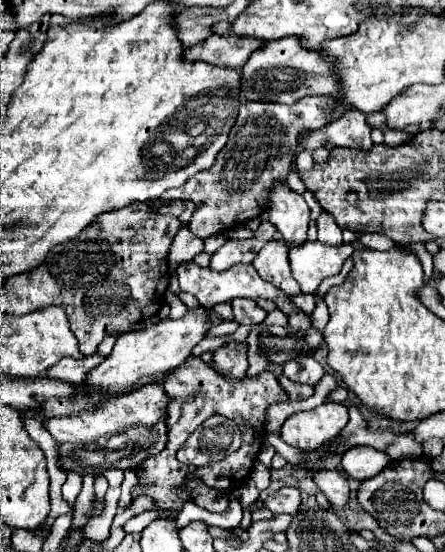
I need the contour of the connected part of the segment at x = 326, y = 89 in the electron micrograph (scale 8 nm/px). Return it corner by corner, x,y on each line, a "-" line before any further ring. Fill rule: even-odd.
282,38
280,42
266,42
252,52
240,70
240,94
252,102
292,104
304,96
334,94
334,74
330,74
330,66
318,58
318,52
302,48
298,38

